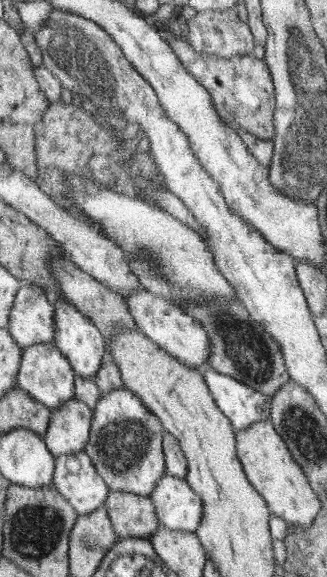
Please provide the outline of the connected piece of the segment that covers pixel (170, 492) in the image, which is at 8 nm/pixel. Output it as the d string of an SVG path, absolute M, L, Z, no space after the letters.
M166 474L158 481L151 499L161 525L197 532L204 517L204 502L186 478Z

